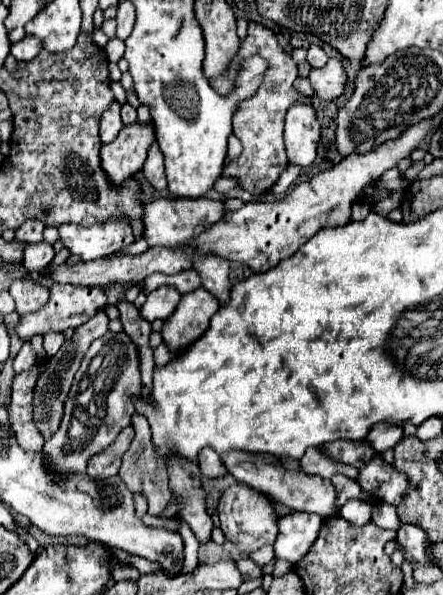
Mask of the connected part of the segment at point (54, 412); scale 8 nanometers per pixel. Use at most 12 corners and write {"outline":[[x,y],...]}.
{"outline":[[108,317],[76,329],[48,359],[34,395],[34,421],[50,439],[64,399],[90,343],[108,331]]}

